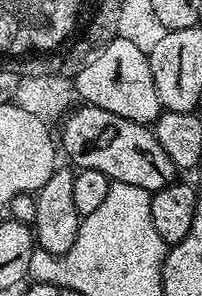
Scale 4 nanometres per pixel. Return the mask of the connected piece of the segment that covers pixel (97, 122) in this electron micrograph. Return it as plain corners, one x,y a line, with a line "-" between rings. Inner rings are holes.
89,104
79,106
80,108
75,107
65,115
62,138
60,137
61,151
66,152
71,160
69,163
75,169
99,170
102,174
106,174
113,183
125,182
130,186
142,186
142,190
150,193
162,190
168,184
177,183
178,169
174,166
174,162
170,162
170,154
166,154
166,150
162,150
155,131
149,125
131,122
129,119
111,114
108,110
102,110
101,107

